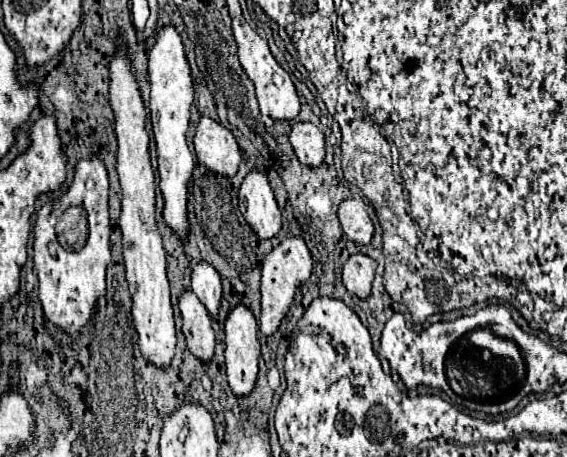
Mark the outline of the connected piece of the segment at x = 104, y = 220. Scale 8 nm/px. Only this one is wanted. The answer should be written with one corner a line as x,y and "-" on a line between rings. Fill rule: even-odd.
93,156
87,160
79,160
75,168
75,180
65,194
67,204
59,204
59,200
47,202
35,222
35,268
39,274
39,300
43,306
45,320
55,324
61,332
69,334
73,340
81,334
81,328
89,322
93,316
93,308
99,298
105,296
105,268
111,262
111,250
109,250
109,212
107,212
107,190
109,190
109,178
107,170
103,166
101,156
-
69,206
81,206
89,214
89,238
83,250
79,252
67,252
63,248
57,248
55,258
49,254
47,244
55,242
55,222
57,216
69,208

